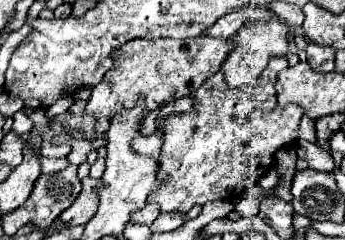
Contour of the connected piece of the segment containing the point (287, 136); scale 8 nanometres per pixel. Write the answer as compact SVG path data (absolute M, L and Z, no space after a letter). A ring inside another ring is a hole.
M285 56L273 57L264 70L255 87L255 93L248 95L244 89L230 89L226 87L223 80L223 73L218 71L210 77L198 91L192 95L196 97L196 106L190 113L182 113L176 117L166 119L162 127L162 149L160 149L160 167L162 167L162 185L154 189L148 195L150 203L158 203L160 211L178 211L178 213L188 213L194 205L204 205L208 201L218 201L218 199L234 199L238 197L244 189L248 189L257 184L260 175L264 175L266 169L270 167L276 159L276 153L280 149L286 149L296 143L296 127L300 123L300 117L304 115L302 107L296 103L288 103L286 107L280 107L277 103L275 84L280 69L288 65Z

